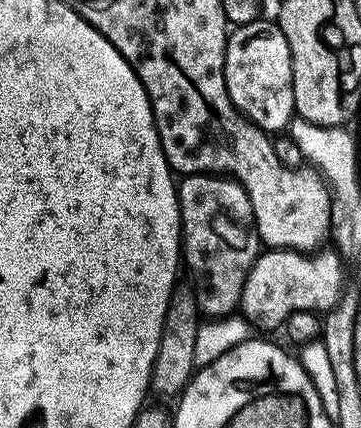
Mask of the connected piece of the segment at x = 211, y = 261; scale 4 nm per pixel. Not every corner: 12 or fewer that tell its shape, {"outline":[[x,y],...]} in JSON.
{"outline":[[223,174],[185,175],[182,260],[208,318],[239,309],[262,241]]}

